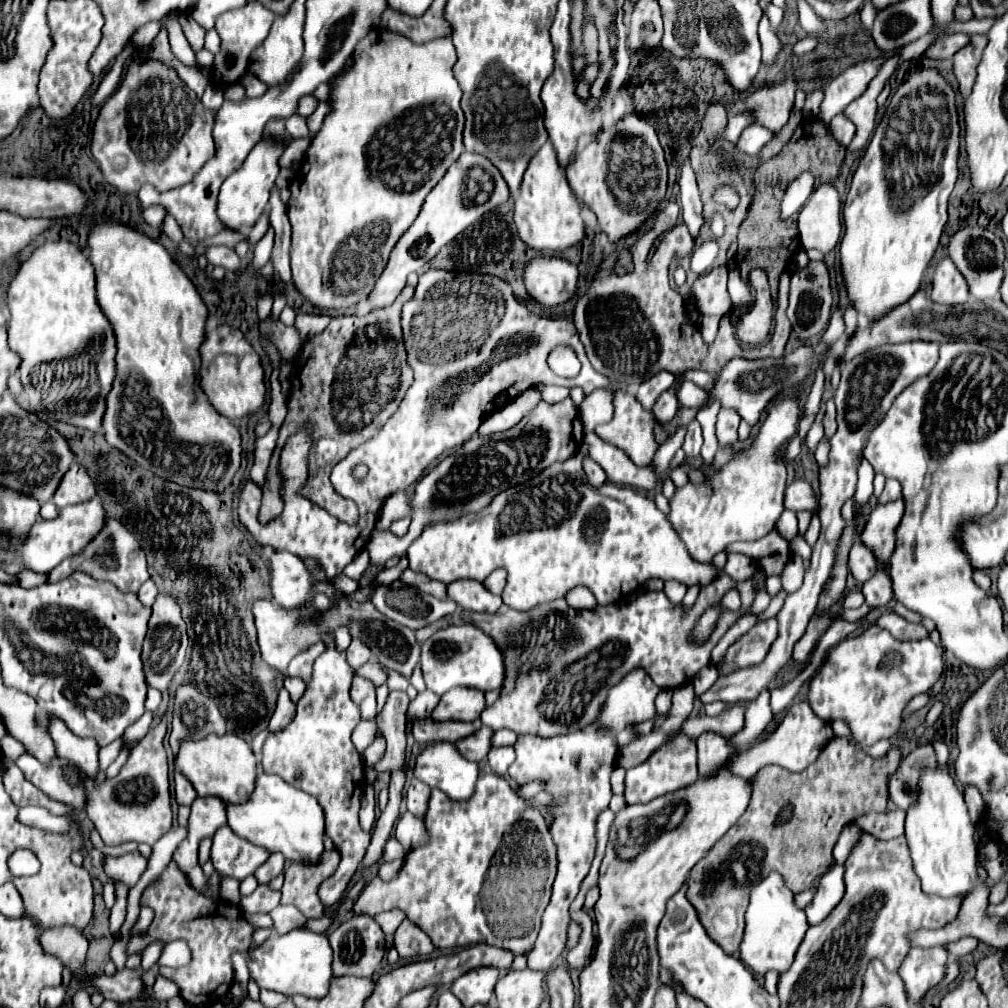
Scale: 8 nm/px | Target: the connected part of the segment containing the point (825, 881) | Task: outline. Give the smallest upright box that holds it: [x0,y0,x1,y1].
[805,865,845,923]

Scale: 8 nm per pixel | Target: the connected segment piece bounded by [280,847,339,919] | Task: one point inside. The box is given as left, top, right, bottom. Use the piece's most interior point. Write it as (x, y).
(301, 882)

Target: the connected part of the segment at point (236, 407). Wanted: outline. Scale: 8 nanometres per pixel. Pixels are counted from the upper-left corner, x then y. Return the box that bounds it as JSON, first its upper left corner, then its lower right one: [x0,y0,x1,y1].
[199,325,267,419]

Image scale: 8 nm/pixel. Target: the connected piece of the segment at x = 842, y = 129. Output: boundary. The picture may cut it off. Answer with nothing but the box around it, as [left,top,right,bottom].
[829,113,855,145]

